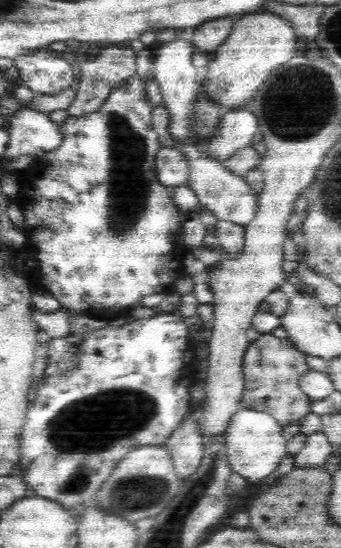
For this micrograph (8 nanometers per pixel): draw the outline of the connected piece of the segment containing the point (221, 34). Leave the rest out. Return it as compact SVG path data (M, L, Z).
M221 17L221 19L207 21L195 28L191 43L199 52L213 53L227 41L236 21L237 19L233 17Z

